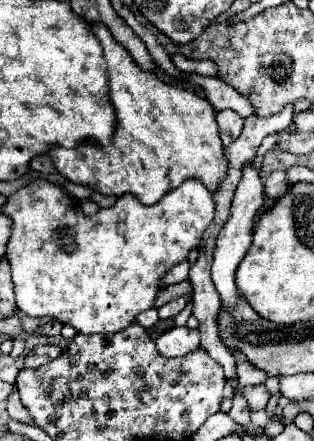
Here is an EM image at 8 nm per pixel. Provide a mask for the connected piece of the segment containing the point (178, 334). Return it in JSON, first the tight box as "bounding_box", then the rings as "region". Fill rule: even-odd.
{"bounding_box":[156,327,200,357],"region":[[[174,327],[156,339],[156,349],[164,357],[182,357],[200,347],[200,329]]]}

